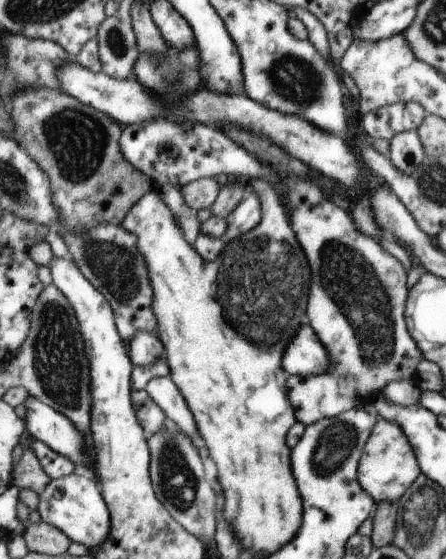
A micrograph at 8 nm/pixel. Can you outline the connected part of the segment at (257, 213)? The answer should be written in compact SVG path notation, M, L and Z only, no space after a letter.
M249 189L243 201L227 215L227 233L225 237L235 237L251 227L259 225L261 221L261 199L255 189Z

